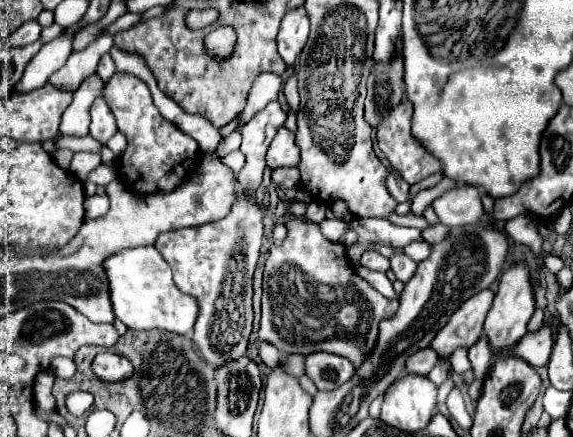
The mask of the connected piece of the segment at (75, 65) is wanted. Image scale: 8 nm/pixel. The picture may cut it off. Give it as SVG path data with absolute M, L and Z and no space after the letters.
M104 35L96 41L92 41L84 51L74 51L66 65L56 71L52 77L50 77L50 83L58 85L58 87L64 87L64 89L74 89L76 87L76 79L86 79L88 73L95 73L97 70L100 57L110 51L112 47L112 37L110 35Z

